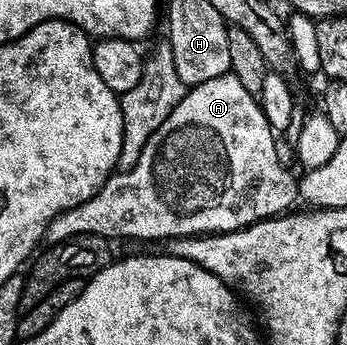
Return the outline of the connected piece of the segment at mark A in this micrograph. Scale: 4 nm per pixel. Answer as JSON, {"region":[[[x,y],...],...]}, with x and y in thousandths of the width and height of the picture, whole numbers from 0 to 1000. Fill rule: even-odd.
{"region":[[[663,212],[608,223],[608,235],[585,235],[548,249],[516,293],[516,304],[504,304],[504,316],[493,316],[487,336],[424,397],[424,420],[412,420],[389,478],[372,496],[317,507],[314,522],[291,539],[285,559],[274,559],[268,577],[254,577],[245,588],[216,594],[176,623],[159,626],[130,670],[127,701],[141,710],[182,704],[219,681],[297,681],[317,699],[334,699],[334,693],[455,693],[455,699],[473,699],[490,687],[565,687],[594,675],[692,670],[695,661],[720,658],[752,635],[781,635],[824,620],[841,603],[833,597],[850,583],[859,586],[859,522],[847,510],[833,510],[839,504],[836,487],[810,478],[801,458],[793,455],[793,414],[793,383],[778,368],[764,330],[752,325],[744,278],[712,270],[712,258],[700,258],[700,235],[689,235],[689,223]]]}

